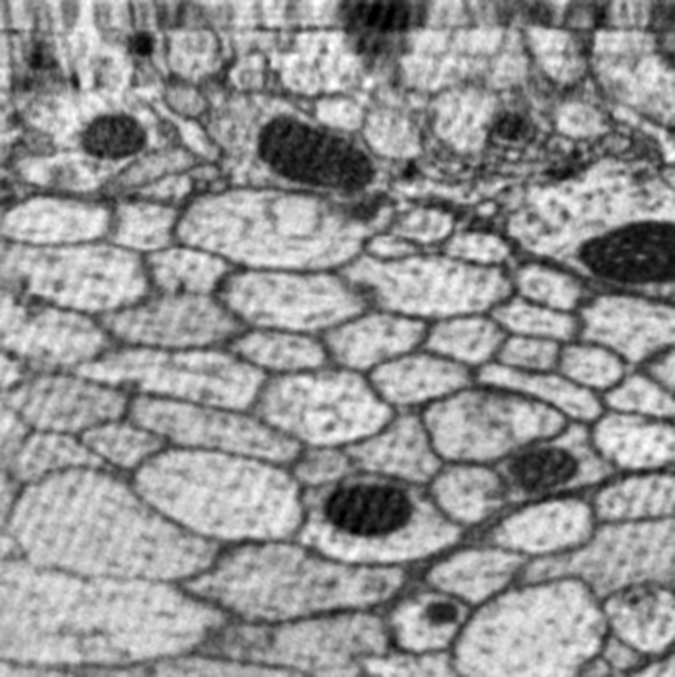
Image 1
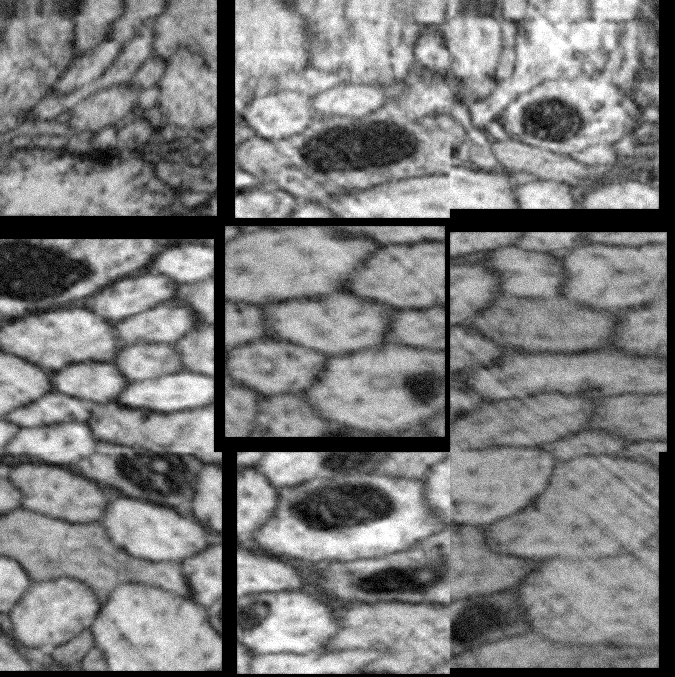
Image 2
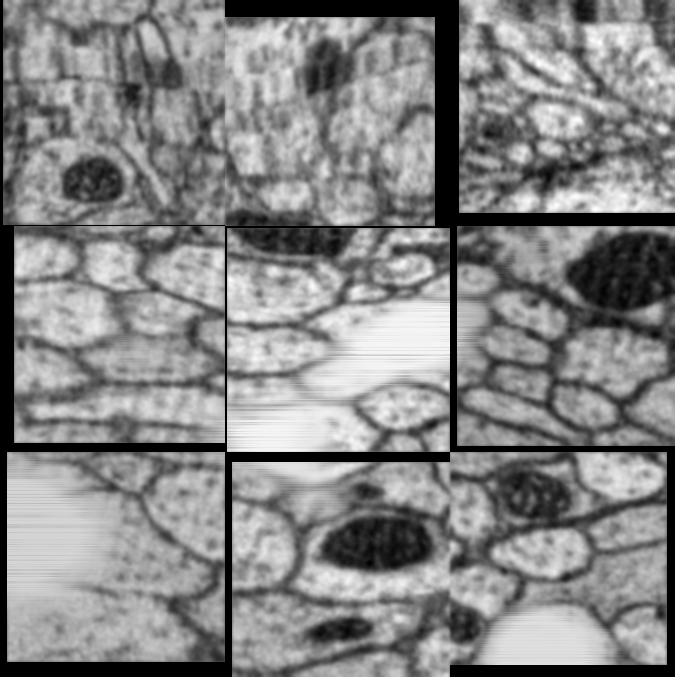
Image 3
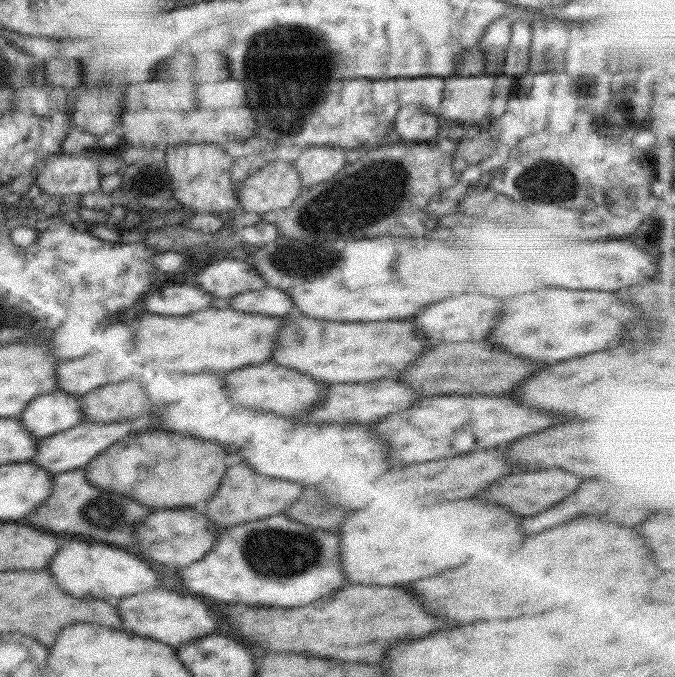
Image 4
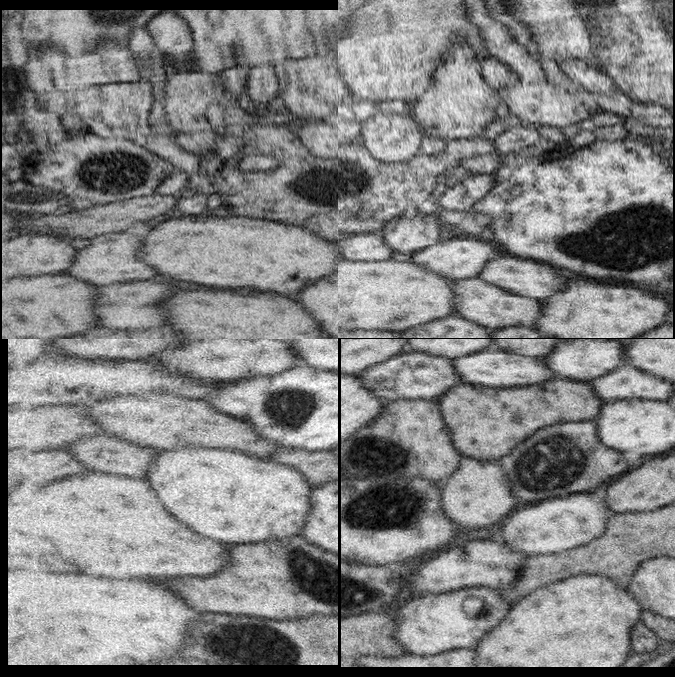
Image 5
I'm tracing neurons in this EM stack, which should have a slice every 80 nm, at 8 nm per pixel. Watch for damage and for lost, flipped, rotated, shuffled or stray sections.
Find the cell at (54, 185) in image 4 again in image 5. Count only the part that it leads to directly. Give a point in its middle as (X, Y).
(543, 103)

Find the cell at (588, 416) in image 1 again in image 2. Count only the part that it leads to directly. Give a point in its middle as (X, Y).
(183, 391)

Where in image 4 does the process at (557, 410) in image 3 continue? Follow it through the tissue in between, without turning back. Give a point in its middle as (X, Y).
(47, 414)

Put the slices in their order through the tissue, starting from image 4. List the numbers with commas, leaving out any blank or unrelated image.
4, 1, 3, 2, 5

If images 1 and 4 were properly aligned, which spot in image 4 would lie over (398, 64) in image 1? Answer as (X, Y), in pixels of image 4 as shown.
(261, 116)

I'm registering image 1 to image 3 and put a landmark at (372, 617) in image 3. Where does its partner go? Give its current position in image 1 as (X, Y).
(344, 578)

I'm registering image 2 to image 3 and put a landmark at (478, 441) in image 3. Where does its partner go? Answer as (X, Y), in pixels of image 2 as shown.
(191, 431)

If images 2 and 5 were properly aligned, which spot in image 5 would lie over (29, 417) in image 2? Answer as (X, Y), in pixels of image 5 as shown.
(669, 388)

